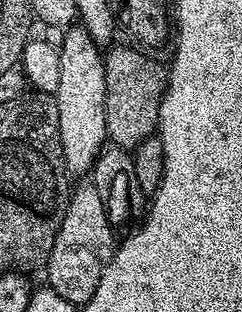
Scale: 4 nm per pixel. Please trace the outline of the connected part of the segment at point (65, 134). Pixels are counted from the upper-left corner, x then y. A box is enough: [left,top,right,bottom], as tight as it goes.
[55,24,107,174]

